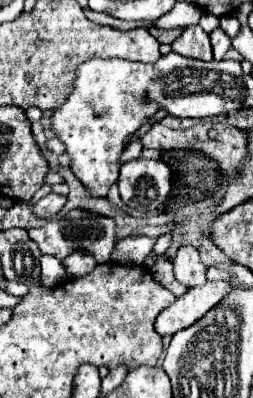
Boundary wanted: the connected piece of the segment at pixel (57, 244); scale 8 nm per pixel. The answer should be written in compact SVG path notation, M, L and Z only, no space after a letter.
M73 208L61 220L49 220L41 228L31 228L29 236L33 242L37 242L43 254L55 256L59 260L67 258L69 254L77 250L83 250L83 252L93 254L99 264L105 264L111 260L111 252L115 248L115 220L109 216L101 216L89 210L83 210L83 208Z

